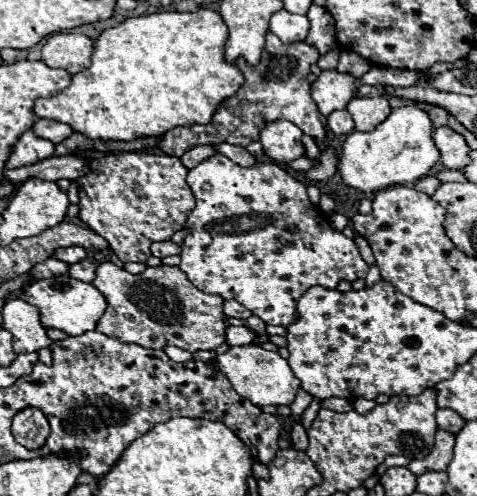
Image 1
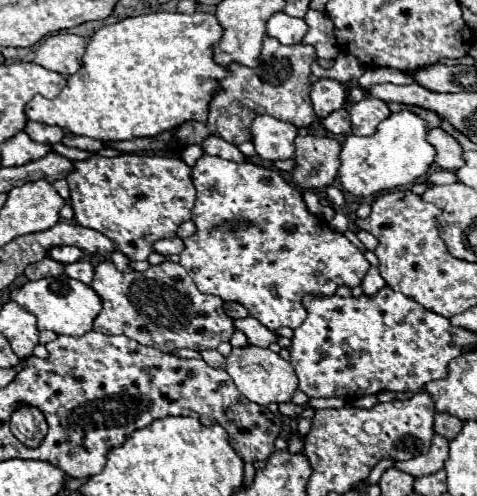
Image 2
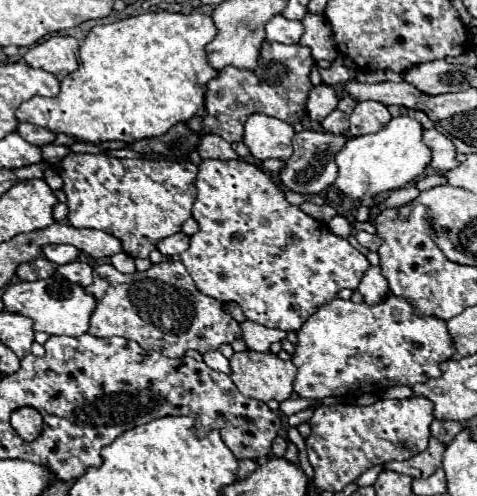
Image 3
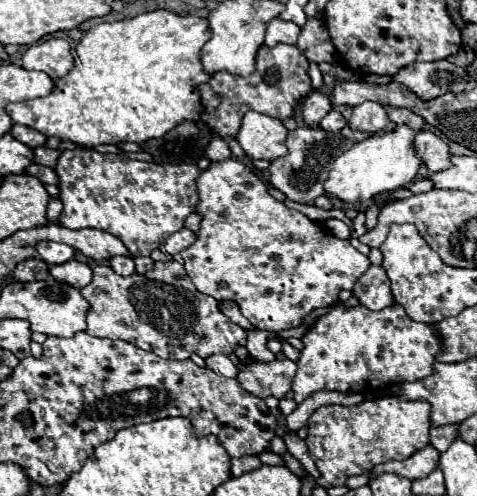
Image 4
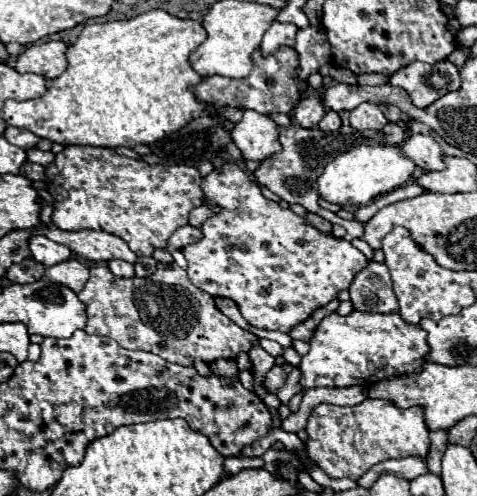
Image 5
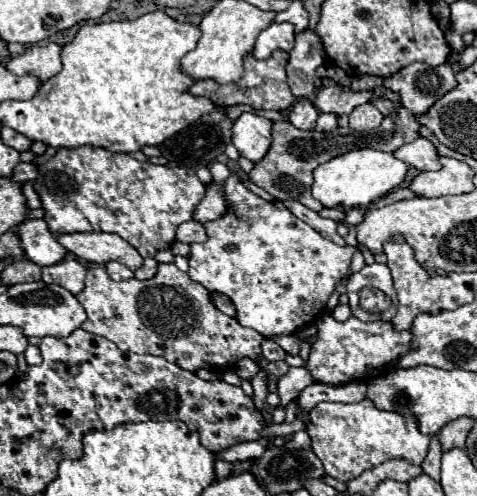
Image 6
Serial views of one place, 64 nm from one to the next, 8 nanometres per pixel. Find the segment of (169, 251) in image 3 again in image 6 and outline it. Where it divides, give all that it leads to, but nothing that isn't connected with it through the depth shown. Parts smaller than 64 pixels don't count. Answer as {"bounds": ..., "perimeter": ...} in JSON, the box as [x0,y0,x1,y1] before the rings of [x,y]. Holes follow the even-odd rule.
{"bounds":[176,220,208,244],"perimeter":[[[188,220],[184,224],[180,224],[178,232],[176,232],[176,240],[178,242],[186,242],[186,244],[194,244],[194,242],[204,242],[208,236],[206,236],[206,230],[204,230],[204,224],[198,222],[198,220]]]}

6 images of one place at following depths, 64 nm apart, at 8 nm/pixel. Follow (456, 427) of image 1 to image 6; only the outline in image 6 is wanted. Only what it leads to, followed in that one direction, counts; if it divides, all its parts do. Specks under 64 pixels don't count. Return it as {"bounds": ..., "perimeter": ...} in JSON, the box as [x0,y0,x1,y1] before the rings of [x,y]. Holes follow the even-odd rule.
{"bounds":[420,436,442,480],"perimeter":[[[432,436],[432,442],[428,446],[428,454],[426,454],[426,458],[424,458],[424,462],[420,466],[422,466],[424,474],[428,474],[434,480],[440,478],[440,456],[442,456],[440,442],[436,440],[436,436]]]}

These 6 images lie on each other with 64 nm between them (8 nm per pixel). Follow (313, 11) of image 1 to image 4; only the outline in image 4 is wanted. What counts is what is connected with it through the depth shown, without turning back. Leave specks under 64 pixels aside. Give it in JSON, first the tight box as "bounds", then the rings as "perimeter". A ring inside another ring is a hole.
{"bounds":[296,18,336,62],"perimeter":[[[310,18],[306,26],[302,28],[296,44],[308,62],[334,62],[336,60],[336,48],[332,46],[332,40],[328,36],[328,30],[324,24],[316,18]]]}

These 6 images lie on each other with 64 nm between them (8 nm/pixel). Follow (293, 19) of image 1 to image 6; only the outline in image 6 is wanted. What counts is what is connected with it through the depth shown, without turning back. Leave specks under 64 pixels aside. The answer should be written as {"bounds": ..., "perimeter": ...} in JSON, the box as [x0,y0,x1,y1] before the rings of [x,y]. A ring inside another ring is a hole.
{"bounds":[254,22,294,60],"perimeter":[[[272,22],[266,30],[260,32],[260,36],[256,38],[254,44],[254,58],[256,60],[264,60],[268,58],[274,50],[282,50],[282,52],[290,52],[294,44],[294,28],[292,24],[284,22],[284,24],[276,24]]]}

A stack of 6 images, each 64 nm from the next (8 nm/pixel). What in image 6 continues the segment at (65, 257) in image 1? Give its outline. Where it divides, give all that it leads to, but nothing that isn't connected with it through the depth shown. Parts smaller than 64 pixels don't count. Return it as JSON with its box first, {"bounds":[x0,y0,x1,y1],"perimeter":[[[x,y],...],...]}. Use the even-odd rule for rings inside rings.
{"bounds":[16,220,66,266],"perimeter":[[[24,220],[16,226],[16,234],[24,256],[38,266],[58,264],[66,254],[66,248],[56,240],[44,220]]]}

